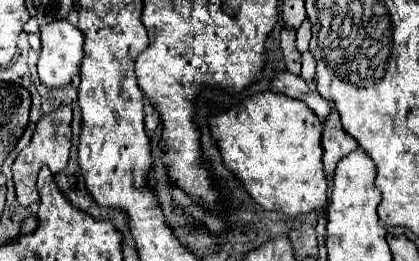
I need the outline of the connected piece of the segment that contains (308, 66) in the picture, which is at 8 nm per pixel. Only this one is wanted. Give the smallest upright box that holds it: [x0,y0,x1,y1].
[302,52,316,86]

